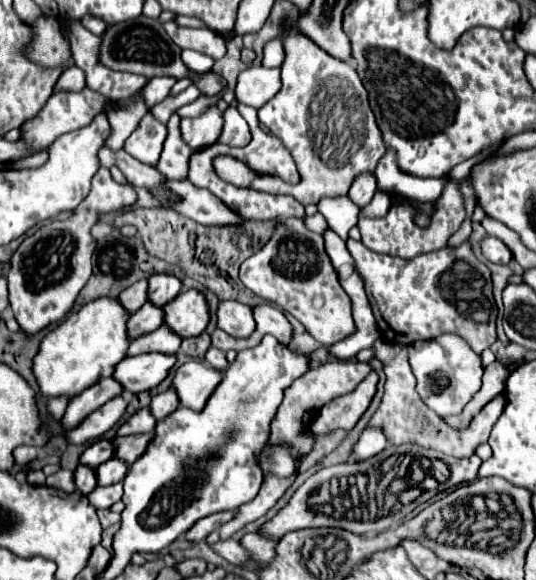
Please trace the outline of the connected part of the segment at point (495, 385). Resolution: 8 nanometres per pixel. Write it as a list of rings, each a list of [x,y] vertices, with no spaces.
[[[496,361],[490,367],[484,369],[484,381],[482,381],[482,389],[472,397],[472,401],[466,405],[466,409],[458,415],[458,417],[446,417],[448,425],[454,427],[466,427],[470,423],[470,419],[482,409],[482,405],[486,405],[490,399],[494,399],[496,395],[504,393],[506,387],[506,379],[508,379],[510,371],[506,369],[504,363]]]

